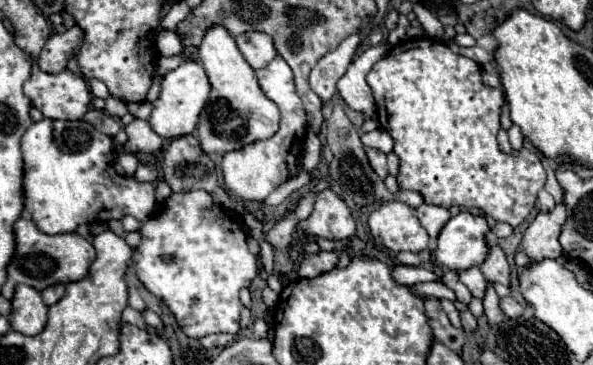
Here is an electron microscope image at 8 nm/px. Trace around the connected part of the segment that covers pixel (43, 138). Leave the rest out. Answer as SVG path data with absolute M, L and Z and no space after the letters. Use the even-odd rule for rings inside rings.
M43 118L41 122L33 122L31 128L21 138L21 150L25 160L25 208L31 212L33 222L45 234L65 234L75 232L83 222L109 222L113 218L121 220L123 216L131 214L139 222L149 220L155 210L155 184L139 182L133 176L125 178L115 174L113 160L121 146L115 148L113 136L107 136L95 130L91 124L83 120L49 120Z

